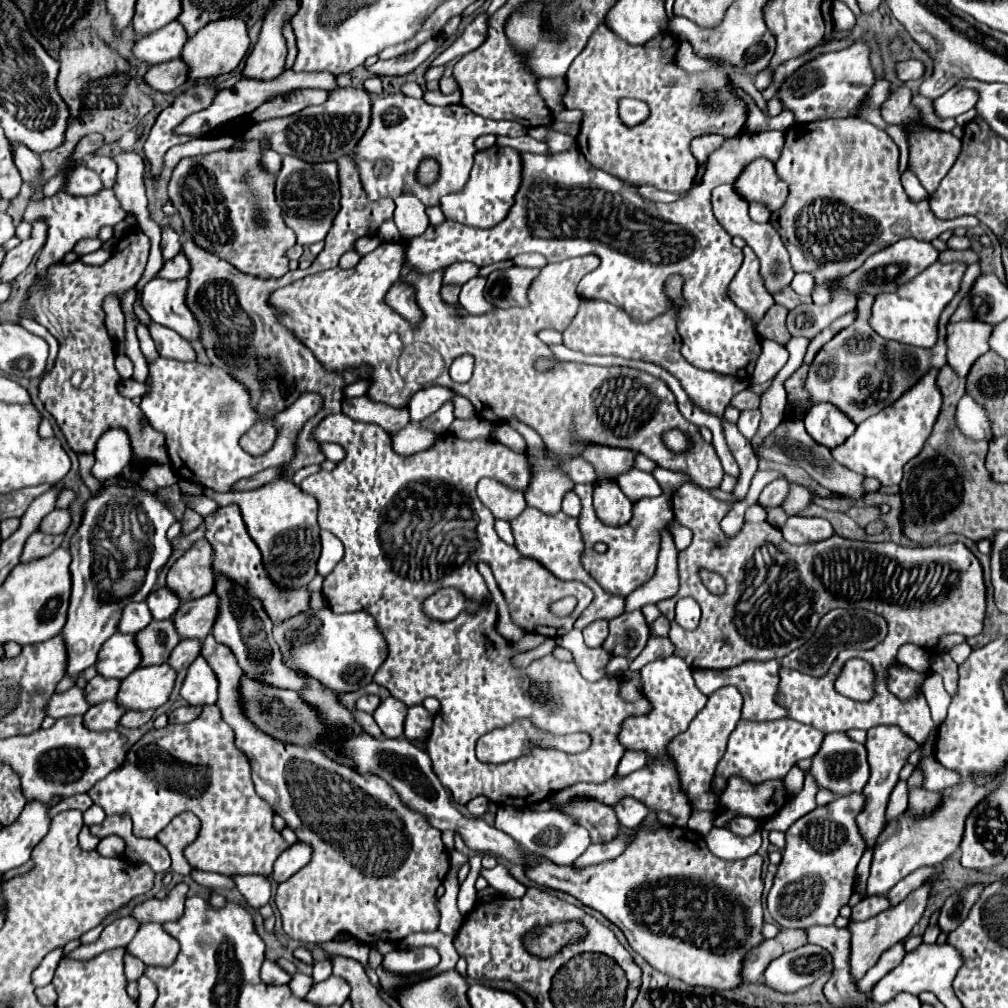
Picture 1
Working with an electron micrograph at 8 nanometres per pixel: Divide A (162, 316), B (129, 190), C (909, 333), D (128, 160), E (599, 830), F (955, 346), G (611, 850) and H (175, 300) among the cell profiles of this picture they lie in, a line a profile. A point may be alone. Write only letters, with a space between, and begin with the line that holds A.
A H
B D
C
E
F
G

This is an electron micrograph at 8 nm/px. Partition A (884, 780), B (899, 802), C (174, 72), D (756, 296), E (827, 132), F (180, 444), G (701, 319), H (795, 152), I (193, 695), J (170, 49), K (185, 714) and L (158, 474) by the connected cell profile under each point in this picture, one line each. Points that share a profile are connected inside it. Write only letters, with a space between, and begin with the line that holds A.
A
B
C
D
E H
F
G
I
J
K
L

